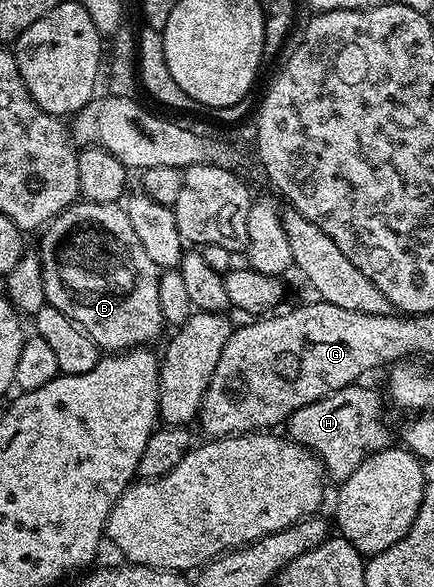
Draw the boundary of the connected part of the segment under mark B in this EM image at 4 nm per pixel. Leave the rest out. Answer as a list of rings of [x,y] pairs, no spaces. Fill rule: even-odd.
[[[75,202],[74,206],[67,207],[56,218],[51,219],[45,230],[41,232],[41,235],[40,258],[42,261],[42,277],[44,279],[44,293],[46,294],[47,304],[60,309],[60,313],[64,313],[73,323],[77,323],[78,326],[84,328],[92,337],[92,341],[96,341],[99,349],[106,353],[117,353],[119,351],[128,351],[131,347],[150,345],[150,342],[164,330],[162,314],[160,313],[160,287],[158,285],[160,268],[148,257],[147,251],[141,245],[139,237],[136,237],[136,232],[132,229],[125,206],[118,203]]]

